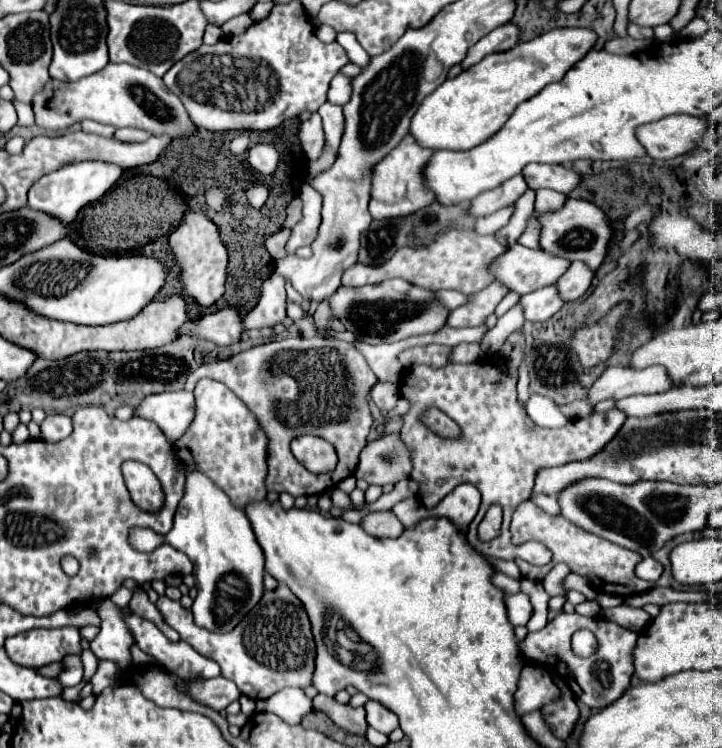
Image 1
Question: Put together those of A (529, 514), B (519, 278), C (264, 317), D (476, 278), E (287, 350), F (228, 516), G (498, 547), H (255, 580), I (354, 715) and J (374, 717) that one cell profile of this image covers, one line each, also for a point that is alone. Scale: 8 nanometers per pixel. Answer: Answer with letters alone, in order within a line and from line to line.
A
B
C
D
E
F H
G
I
J

